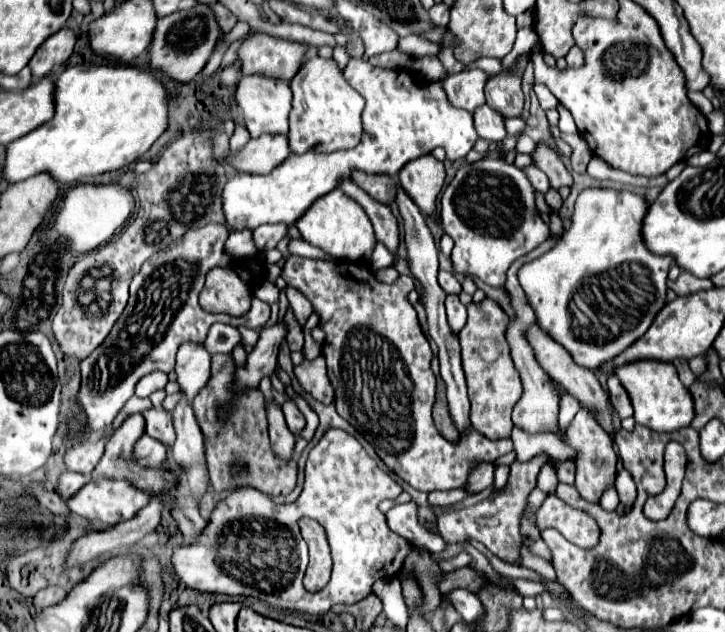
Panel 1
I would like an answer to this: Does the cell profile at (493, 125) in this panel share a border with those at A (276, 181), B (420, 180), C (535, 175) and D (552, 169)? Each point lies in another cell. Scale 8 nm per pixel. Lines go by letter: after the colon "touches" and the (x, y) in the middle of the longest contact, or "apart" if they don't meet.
A: touches (474, 126)
B: apart
C: apart
D: apart

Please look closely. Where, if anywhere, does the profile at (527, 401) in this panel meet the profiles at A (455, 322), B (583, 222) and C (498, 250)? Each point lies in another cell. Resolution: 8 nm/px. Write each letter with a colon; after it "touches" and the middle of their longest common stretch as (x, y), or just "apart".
A: apart
B: touches (523, 287)
C: touches (522, 256)

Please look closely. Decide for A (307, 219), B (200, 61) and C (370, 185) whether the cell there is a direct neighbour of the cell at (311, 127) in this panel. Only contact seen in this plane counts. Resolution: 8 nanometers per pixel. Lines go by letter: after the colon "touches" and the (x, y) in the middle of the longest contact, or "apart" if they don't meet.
A: apart
B: apart
C: apart

